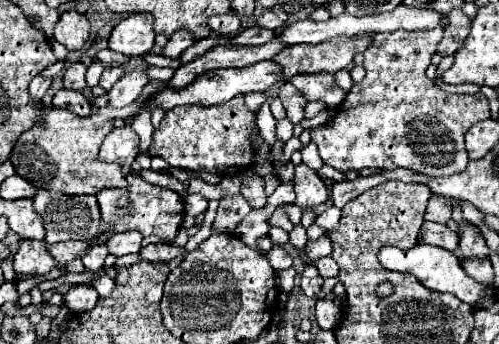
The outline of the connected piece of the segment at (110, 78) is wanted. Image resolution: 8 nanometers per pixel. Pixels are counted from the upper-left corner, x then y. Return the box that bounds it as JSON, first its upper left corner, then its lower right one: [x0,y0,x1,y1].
[100,65,124,91]

